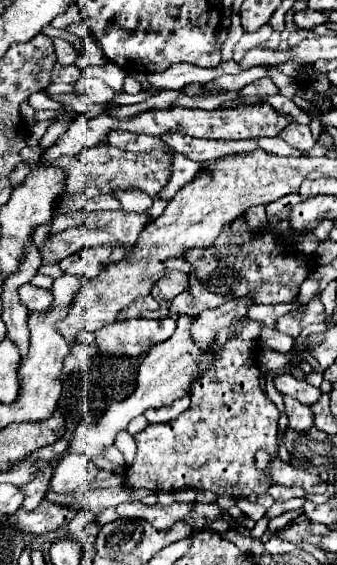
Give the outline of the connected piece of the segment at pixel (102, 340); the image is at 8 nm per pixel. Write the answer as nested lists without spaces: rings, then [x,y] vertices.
[[[165,317],[165,319],[125,319],[125,321],[117,321],[105,329],[99,329],[93,335],[87,335],[89,339],[93,337],[95,341],[99,341],[101,353],[99,355],[117,355],[117,357],[129,357],[129,361],[133,361],[135,357],[143,357],[147,353],[147,349],[151,349],[151,345],[165,341],[167,337],[171,337],[171,333],[175,331],[175,319],[173,317]]]

